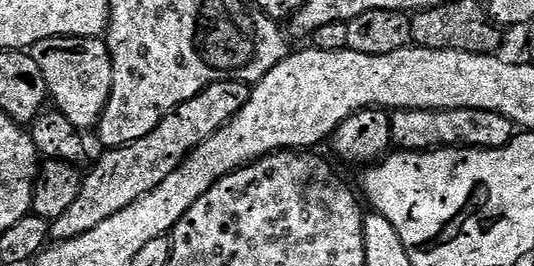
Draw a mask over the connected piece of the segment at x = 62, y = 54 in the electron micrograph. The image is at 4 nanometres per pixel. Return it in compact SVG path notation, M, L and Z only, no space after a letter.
M56 36L43 42L35 42L31 54L39 66L49 88L52 103L77 128L92 129L101 119L111 94L113 65L108 63L109 49L101 38L84 36Z

